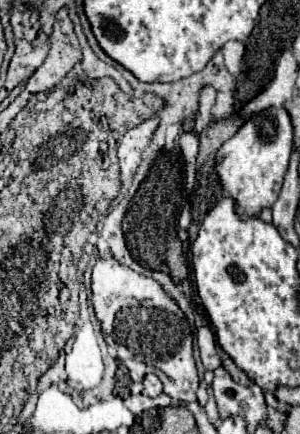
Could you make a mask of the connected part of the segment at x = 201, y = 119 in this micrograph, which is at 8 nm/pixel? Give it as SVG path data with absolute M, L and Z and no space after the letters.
M204 87L200 91L200 115L194 123L194 135L200 135L206 127L206 123L210 123L210 109L216 101L216 91L212 87Z

